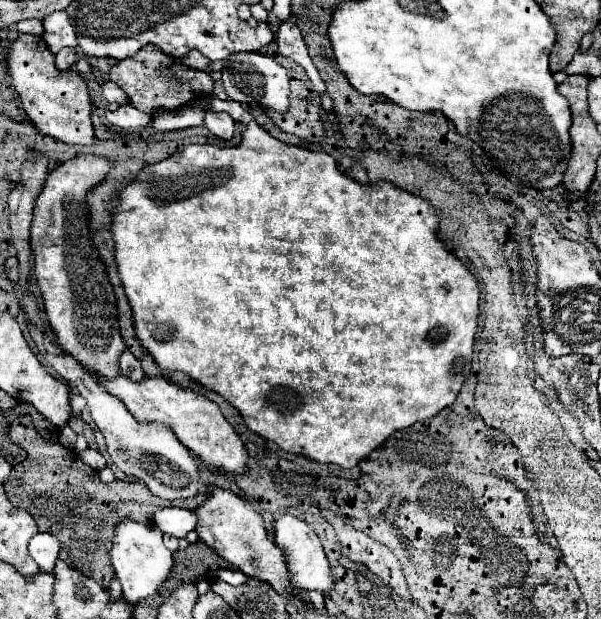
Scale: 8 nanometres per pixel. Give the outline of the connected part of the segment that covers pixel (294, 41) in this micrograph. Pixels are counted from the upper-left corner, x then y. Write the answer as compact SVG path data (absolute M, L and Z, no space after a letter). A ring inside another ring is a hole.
M284 22L280 26L278 36L276 36L276 44L278 44L278 52L282 56L296 60L306 70L306 74L308 74L308 78L310 78L310 82L312 82L312 86L318 94L326 92L326 84L320 78L312 58L308 56L308 48L306 48L306 42L302 38L302 32L300 32L298 26L294 26L294 22Z

